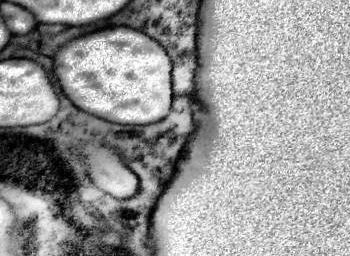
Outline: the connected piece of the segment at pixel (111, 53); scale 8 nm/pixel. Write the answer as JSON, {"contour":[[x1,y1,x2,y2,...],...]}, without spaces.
{"contour":[[108,27,62,45,54,69,64,95,82,111,120,125,162,121,172,103,172,61,164,47,132,27]]}

